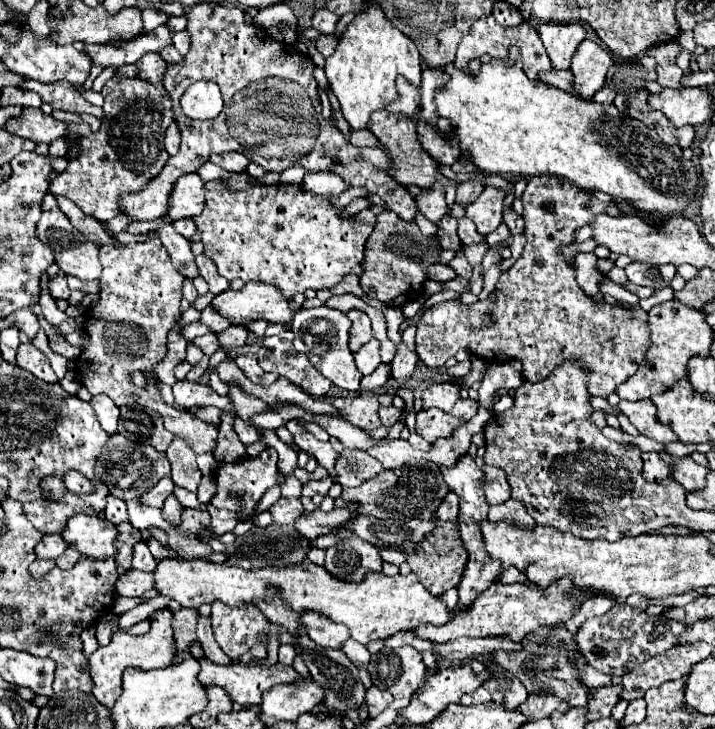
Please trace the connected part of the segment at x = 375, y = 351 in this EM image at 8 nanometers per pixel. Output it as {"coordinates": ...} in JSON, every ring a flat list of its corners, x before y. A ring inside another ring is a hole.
{"coordinates":[[369,340,367,344,363,344,357,352,355,352,355,364,357,370,365,376,371,374,379,364,381,364,381,356,379,356,379,342,377,340]]}

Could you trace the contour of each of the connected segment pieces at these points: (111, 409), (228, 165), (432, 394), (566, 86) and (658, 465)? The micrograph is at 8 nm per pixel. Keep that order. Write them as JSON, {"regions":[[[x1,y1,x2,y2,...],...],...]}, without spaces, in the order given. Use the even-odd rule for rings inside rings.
{"regions":[[[93,396,91,400,91,406,101,422,101,428,107,432,107,434,115,434,117,432,117,422,119,422,119,408,117,404,109,398,109,396]],[[213,152,209,160,217,166,221,166,223,170,229,170,229,172,245,172,245,168,249,164,247,156,235,154,235,152,225,152,225,154,215,154]],[[433,384,423,392,423,408,441,408,449,412,453,404,459,400,459,390,453,384]],[[553,68,553,70,547,70,547,72,539,72,539,80,543,80,545,84,557,86,557,88,561,88,561,90,565,90,565,92,577,96,577,94,571,90,571,80,573,80,573,76,571,76,569,70,555,70,555,68]],[[657,452,643,454,643,478,645,480,663,480,669,476,669,464]]]}

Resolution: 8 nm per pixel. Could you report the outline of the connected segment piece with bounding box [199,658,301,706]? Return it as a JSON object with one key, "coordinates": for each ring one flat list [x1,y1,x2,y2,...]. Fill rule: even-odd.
{"coordinates":[[201,658,201,672,199,672,199,682,209,688,209,686,221,686,223,690,227,690,229,698,233,704,241,704,241,706,255,706,261,702,261,694,265,690,269,690,275,684,291,684,295,682,295,678,299,680,301,676,293,670,293,666,283,666,283,664,255,664,255,662,231,662,231,664,213,664,209,658]]}

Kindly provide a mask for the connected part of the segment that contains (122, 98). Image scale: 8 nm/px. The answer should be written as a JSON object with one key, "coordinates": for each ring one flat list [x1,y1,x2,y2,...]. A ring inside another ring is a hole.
{"coordinates":[[115,76,105,82,101,94,105,98,105,114,99,132,75,140,67,154,69,164,65,172,51,182,49,192,53,196,65,196,85,214,99,222,107,222,119,216,121,194,141,190,143,184,167,164,169,154,163,146,163,134,173,122,173,110,163,82]]}

